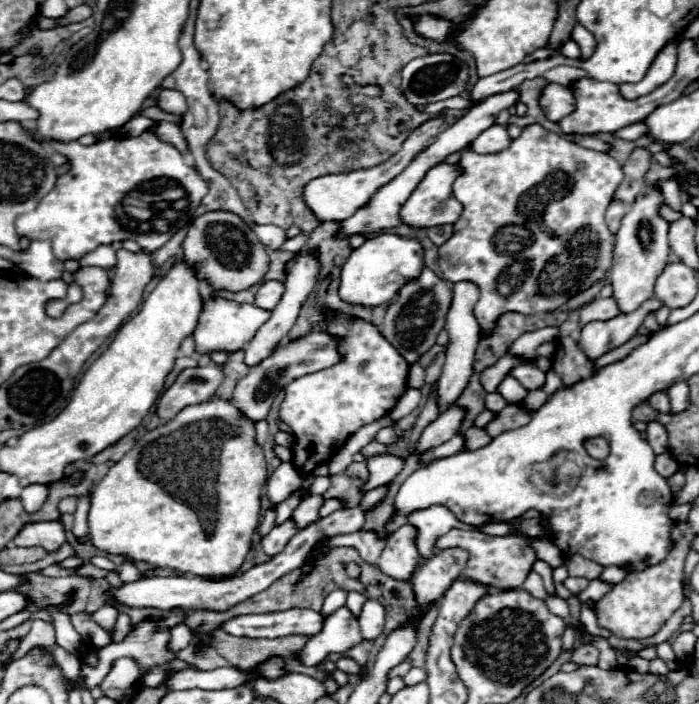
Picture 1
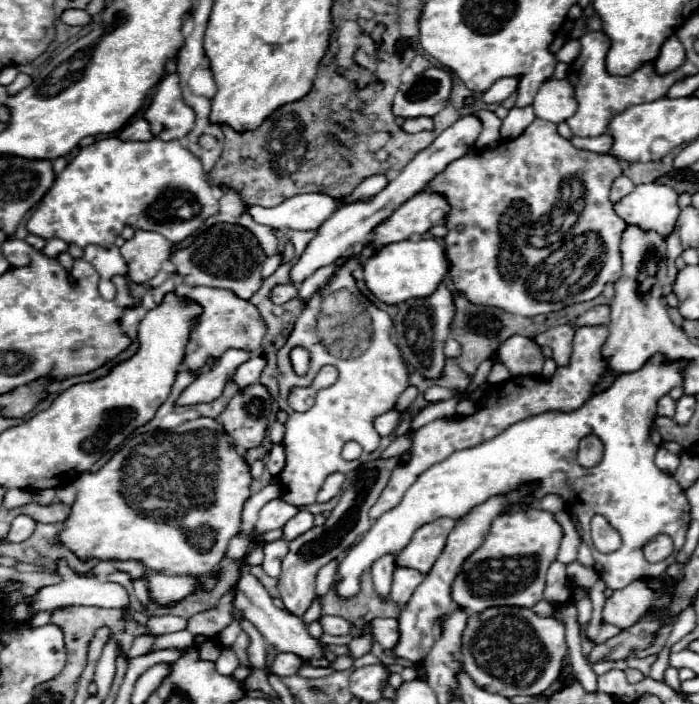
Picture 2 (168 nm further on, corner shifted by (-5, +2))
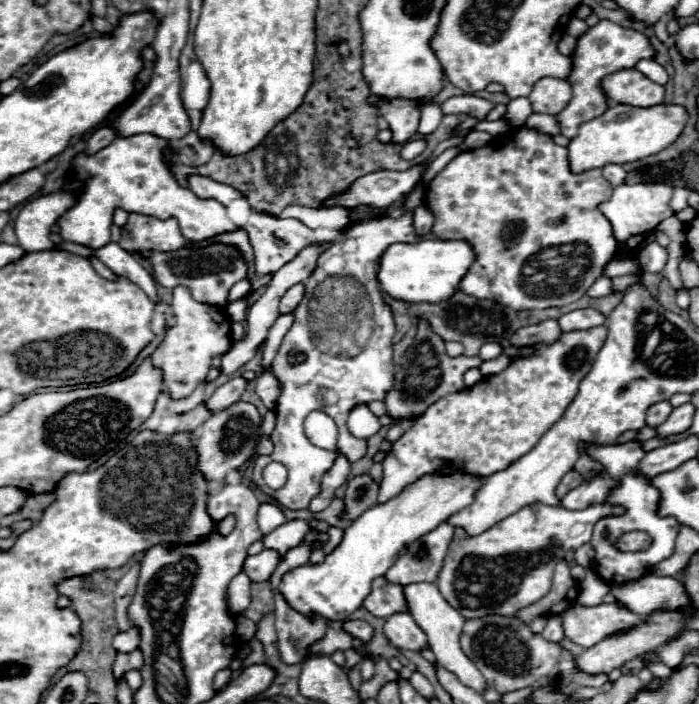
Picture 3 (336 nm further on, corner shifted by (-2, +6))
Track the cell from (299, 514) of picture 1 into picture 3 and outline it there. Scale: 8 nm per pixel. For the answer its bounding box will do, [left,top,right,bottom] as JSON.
[264,519,310,555]

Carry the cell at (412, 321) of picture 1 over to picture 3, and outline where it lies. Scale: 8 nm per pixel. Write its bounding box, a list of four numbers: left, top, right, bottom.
[386,319,482,419]

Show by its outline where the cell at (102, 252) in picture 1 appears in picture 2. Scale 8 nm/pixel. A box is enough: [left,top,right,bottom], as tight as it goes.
[83,245,129,298]

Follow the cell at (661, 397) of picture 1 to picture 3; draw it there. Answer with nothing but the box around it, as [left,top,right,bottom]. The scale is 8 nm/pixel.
[646,401,672,427]

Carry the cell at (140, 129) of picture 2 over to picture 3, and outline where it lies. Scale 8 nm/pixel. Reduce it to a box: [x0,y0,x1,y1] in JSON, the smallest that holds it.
[86,125,118,153]

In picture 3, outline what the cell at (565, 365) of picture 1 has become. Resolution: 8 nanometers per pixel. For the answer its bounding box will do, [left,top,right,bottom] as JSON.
[510,319,562,345]

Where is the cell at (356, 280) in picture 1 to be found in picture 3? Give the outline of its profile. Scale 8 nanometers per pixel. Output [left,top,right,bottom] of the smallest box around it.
[376,239,474,303]

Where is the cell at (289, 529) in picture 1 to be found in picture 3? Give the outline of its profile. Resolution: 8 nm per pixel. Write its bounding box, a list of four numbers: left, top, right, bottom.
[244,549,280,581]

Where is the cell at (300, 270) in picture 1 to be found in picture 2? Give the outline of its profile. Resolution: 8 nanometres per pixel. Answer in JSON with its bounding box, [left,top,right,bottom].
[233,355,265,389]

